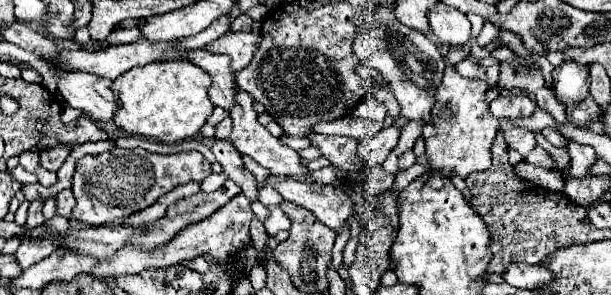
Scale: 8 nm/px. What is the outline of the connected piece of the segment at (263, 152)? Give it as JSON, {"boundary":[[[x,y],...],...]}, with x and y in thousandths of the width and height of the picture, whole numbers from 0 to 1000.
{"boundary":[[[390,308],[386,322],[386,356],[383,369],[376,376],[376,397],[383,410],[383,431],[380,431],[380,458],[376,458],[376,478],[380,492],[396,519],[396,525],[406,525],[412,532],[416,546],[422,546],[429,566],[435,566],[445,593],[468,593],[481,614],[501,614],[507,600],[507,580],[494,559],[494,539],[491,525],[475,505],[471,492],[458,485],[452,464],[445,464],[419,403],[419,376],[412,363],[412,329],[403,315],[403,308]]]}

